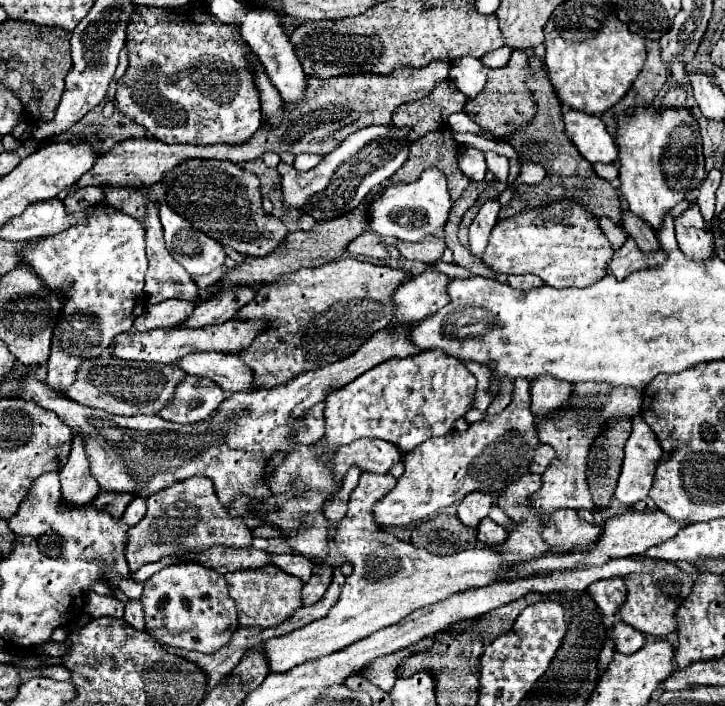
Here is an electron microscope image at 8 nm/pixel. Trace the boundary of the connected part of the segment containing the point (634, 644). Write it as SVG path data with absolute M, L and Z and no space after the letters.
M616 622L616 624L614 624L614 628L612 628L612 638L614 638L614 642L616 642L618 652L622 652L622 654L634 654L634 652L638 652L638 650L644 646L644 642L646 642L646 636L644 636L642 632L634 630L632 626L628 626L628 624L624 624L624 622Z

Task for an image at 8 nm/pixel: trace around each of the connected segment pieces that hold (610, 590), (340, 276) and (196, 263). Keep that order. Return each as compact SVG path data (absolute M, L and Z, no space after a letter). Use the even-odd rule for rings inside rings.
M606 578L606 580L592 582L586 590L590 592L592 600L598 604L604 616L616 614L616 610L620 608L626 596L626 586L622 578Z
M342 258L318 268L300 268L294 274L282 276L280 280L266 284L258 290L256 298L238 310L240 320L266 318L266 328L256 336L256 340L242 352L240 360L254 372L254 390L272 390L296 378L300 372L316 370L326 364L334 364L352 356L374 332L386 328L392 322L392 292L402 284L406 272L388 266L376 266L370 262L360 262L354 258Z
M160 204L160 220L168 252L176 262L180 262L180 266L186 268L190 276L210 274L224 264L226 252L222 244L194 230L188 220L176 216L176 212L172 212L166 204Z

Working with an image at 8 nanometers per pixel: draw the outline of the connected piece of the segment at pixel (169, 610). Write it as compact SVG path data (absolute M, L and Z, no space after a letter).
M194 562L164 566L144 582L140 598L146 618L146 630L158 642L174 648L212 654L226 646L238 630L236 604L228 594L228 584L220 572Z

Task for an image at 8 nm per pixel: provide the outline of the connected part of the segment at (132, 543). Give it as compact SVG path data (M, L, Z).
M192 476L184 482L178 482L166 490L160 490L156 494L152 494L148 500L148 510L144 514L144 518L128 528L128 544L124 548L124 556L126 556L126 562L130 566L130 572L138 572L144 564L148 562L156 562L160 558L166 558L166 556L176 556L180 550L184 552L206 552L208 548L220 544L220 546L234 546L234 548L246 548L246 546L252 546L252 532L250 528L244 524L244 520L240 516L232 516L228 512L228 508L224 508L218 500L218 496L214 494L214 486L208 478L204 476Z

